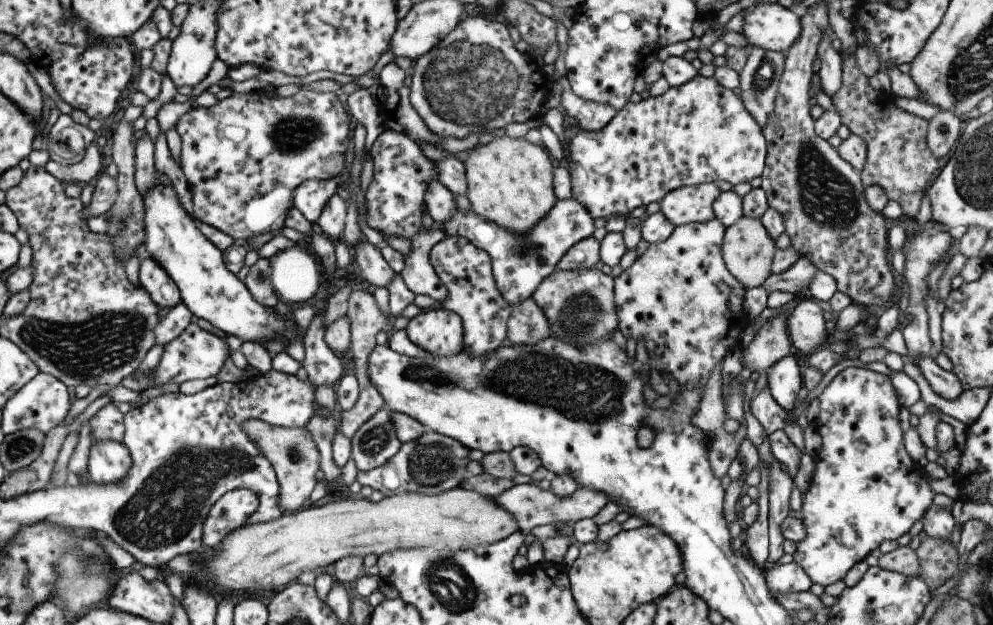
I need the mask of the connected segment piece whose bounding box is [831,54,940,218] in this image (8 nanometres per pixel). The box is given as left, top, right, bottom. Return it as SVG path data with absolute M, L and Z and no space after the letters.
M854 54L844 56L842 84L831 100L842 124L867 144L867 159L860 172L864 186L879 186L890 200L900 204L903 216L914 218L925 196L926 184L932 182L940 166L928 148L929 120L900 109L894 104L893 93L875 90L868 79L858 68Z

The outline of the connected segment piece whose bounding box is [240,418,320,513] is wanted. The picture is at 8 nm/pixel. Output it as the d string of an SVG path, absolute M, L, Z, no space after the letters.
M256 418L244 420L244 422L240 422L240 426L274 467L280 486L280 502L278 502L280 510L284 513L300 510L302 504L311 497L311 492L318 482L316 473L320 470L320 452L312 434L308 432L308 428L306 426L284 427L272 422L256 420Z

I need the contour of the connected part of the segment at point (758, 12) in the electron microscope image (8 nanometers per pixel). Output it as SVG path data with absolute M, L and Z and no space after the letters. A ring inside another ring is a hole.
M774 2L756 5L743 19L741 34L748 48L784 52L798 40L802 30L802 19Z

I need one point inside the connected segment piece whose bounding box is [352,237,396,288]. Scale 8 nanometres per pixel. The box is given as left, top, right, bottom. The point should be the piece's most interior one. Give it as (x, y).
(373, 267)

